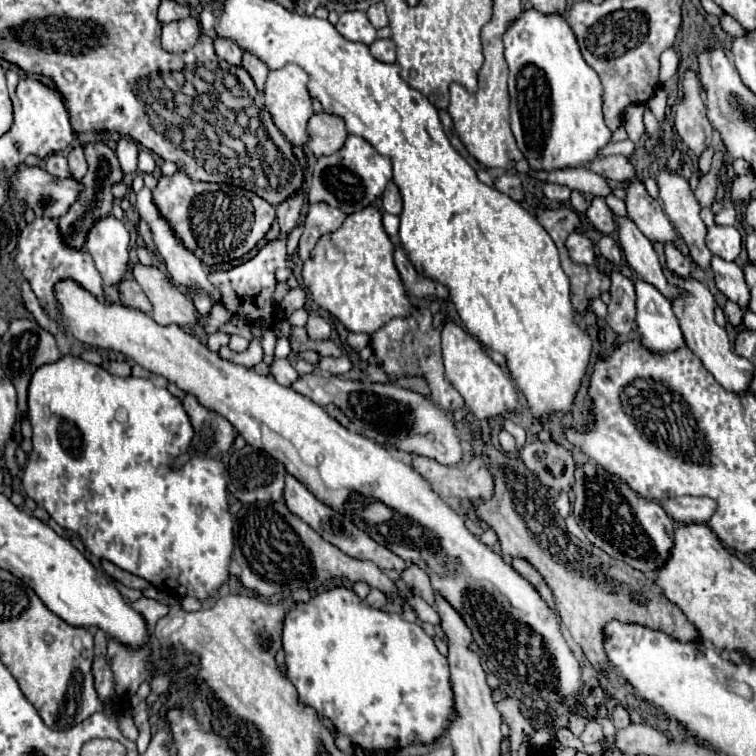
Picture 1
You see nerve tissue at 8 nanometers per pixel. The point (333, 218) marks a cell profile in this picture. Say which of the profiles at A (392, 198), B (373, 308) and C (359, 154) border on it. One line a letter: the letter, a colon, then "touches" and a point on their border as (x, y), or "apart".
A: apart
B: touches (321, 236)
C: touches (330, 205)

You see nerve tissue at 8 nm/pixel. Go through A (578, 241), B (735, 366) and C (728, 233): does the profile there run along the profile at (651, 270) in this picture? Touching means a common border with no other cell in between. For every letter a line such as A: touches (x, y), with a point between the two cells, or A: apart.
A: apart
B: touches (671, 284)
C: apart

